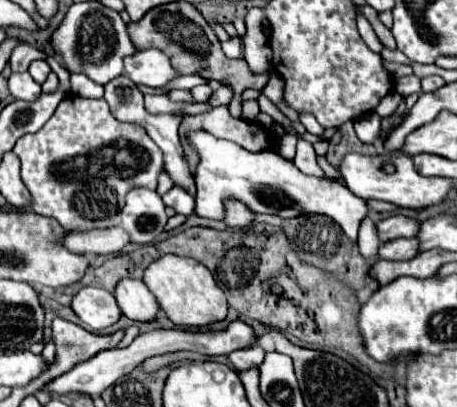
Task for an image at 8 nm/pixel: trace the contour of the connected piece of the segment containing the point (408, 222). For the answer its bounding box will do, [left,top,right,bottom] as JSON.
[374,215,420,241]

